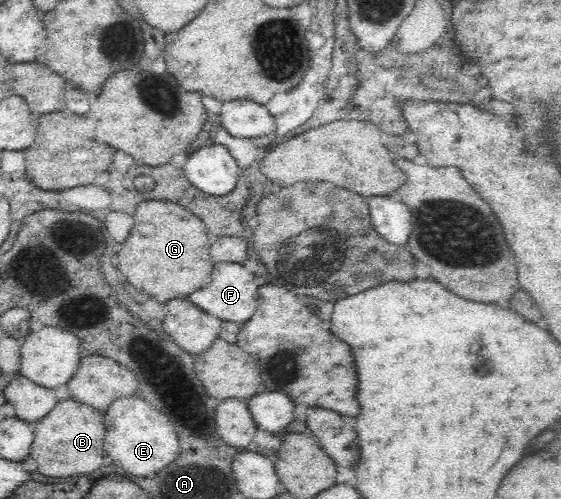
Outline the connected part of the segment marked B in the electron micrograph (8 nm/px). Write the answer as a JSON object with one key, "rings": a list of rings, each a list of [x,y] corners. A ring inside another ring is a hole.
{"rings":[[[68,398],[59,403],[34,426],[35,439],[31,457],[39,466],[39,474],[47,477],[83,477],[103,465],[107,453],[104,448],[106,425],[104,415],[94,407]]]}

